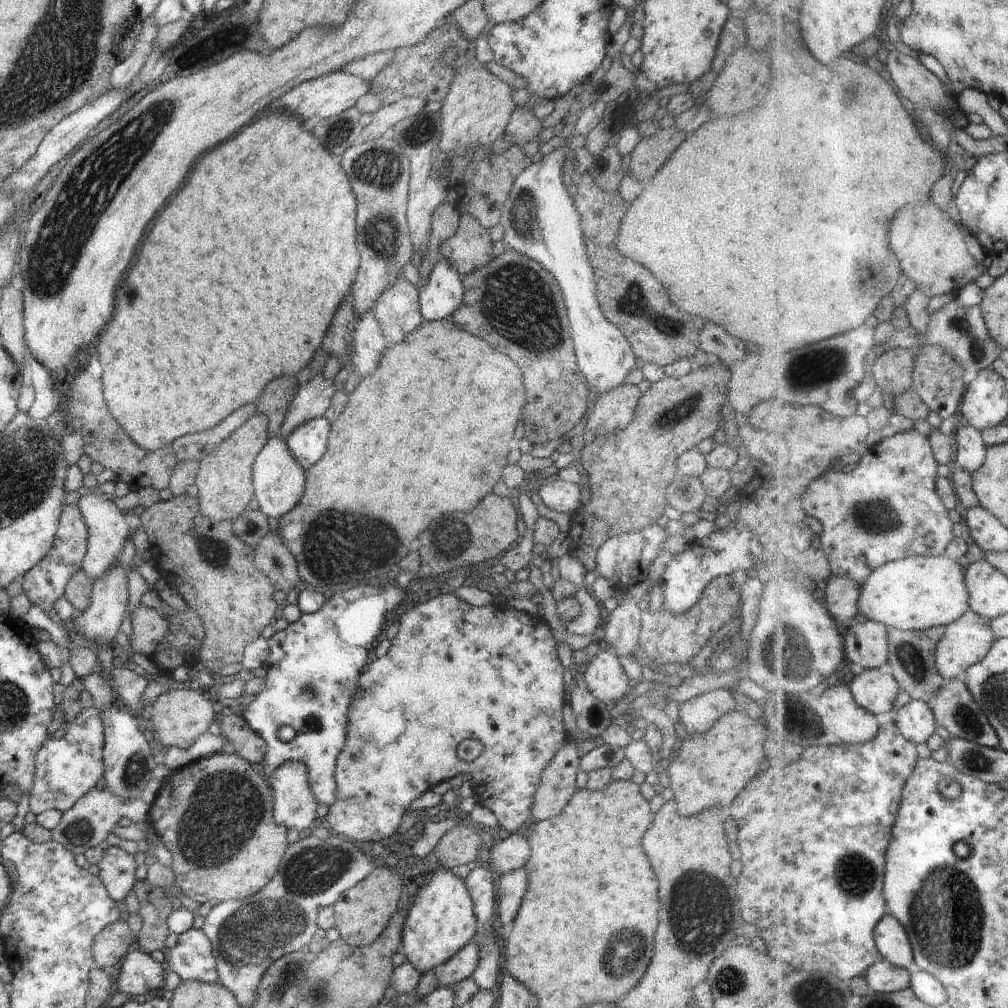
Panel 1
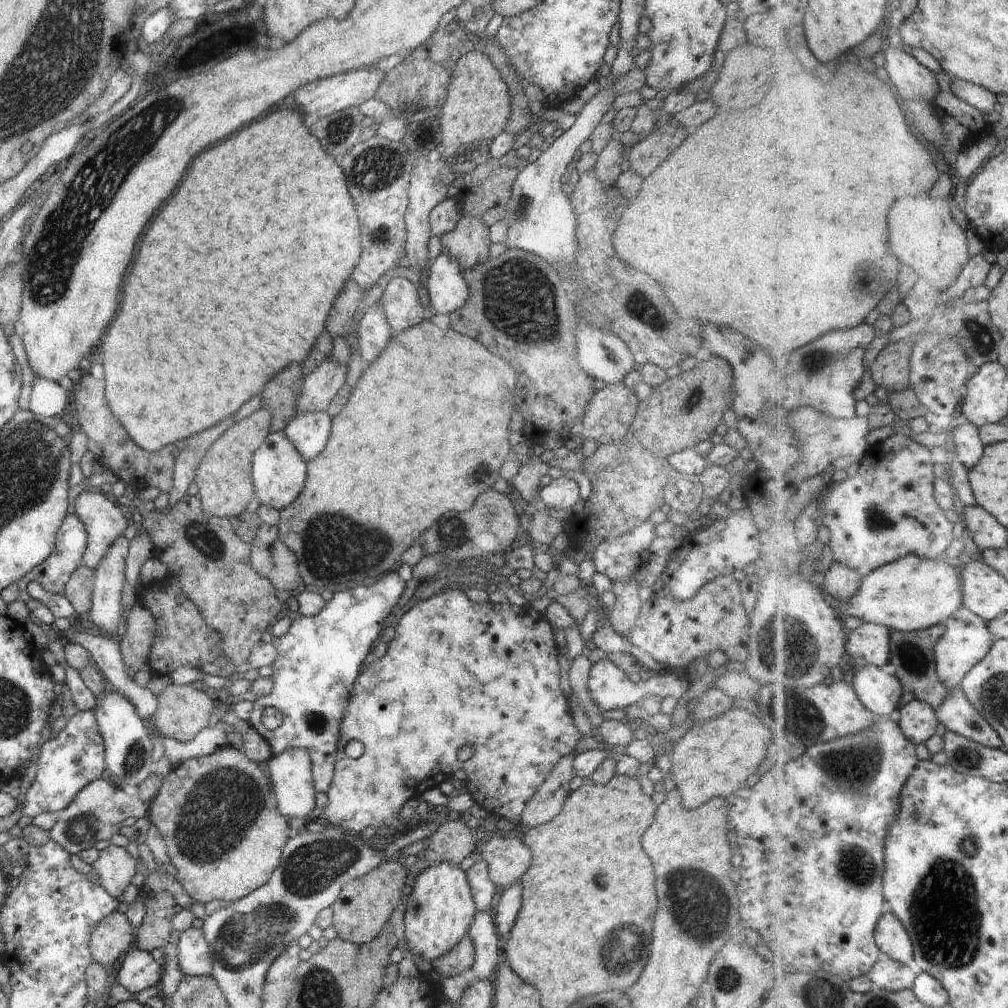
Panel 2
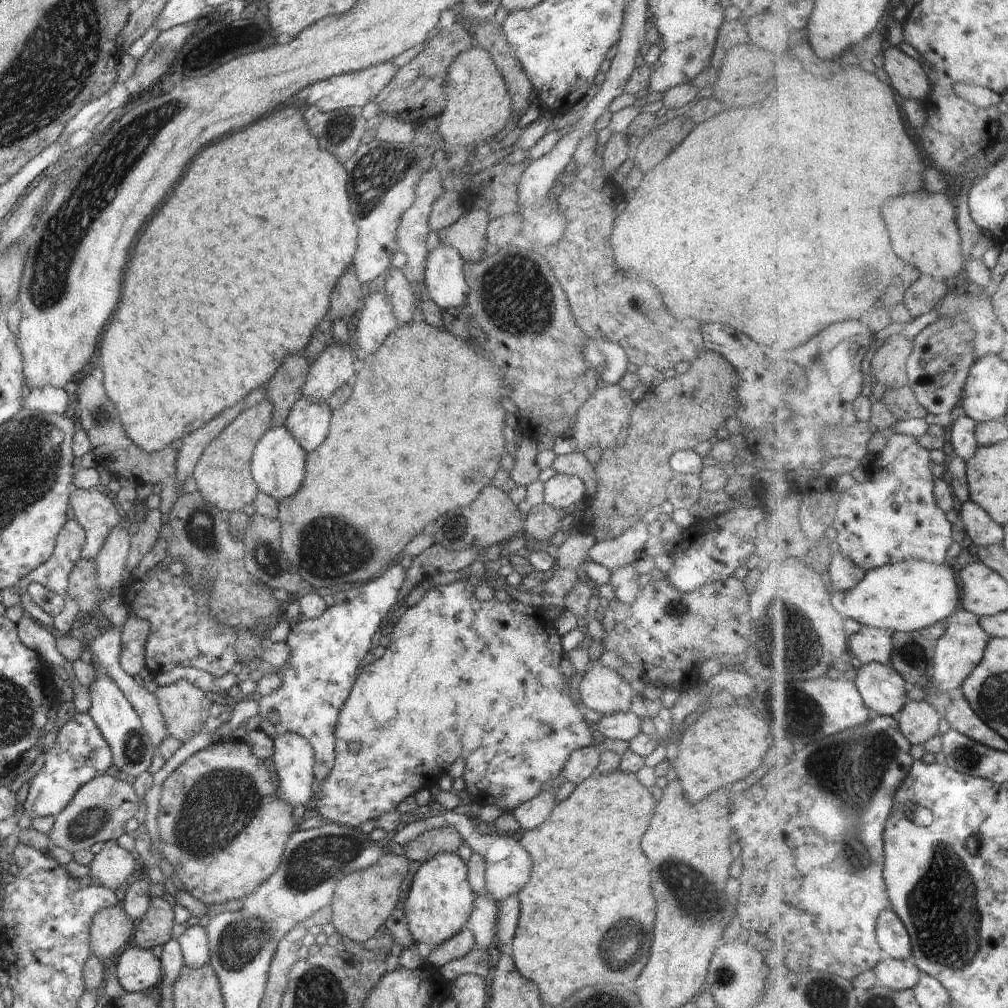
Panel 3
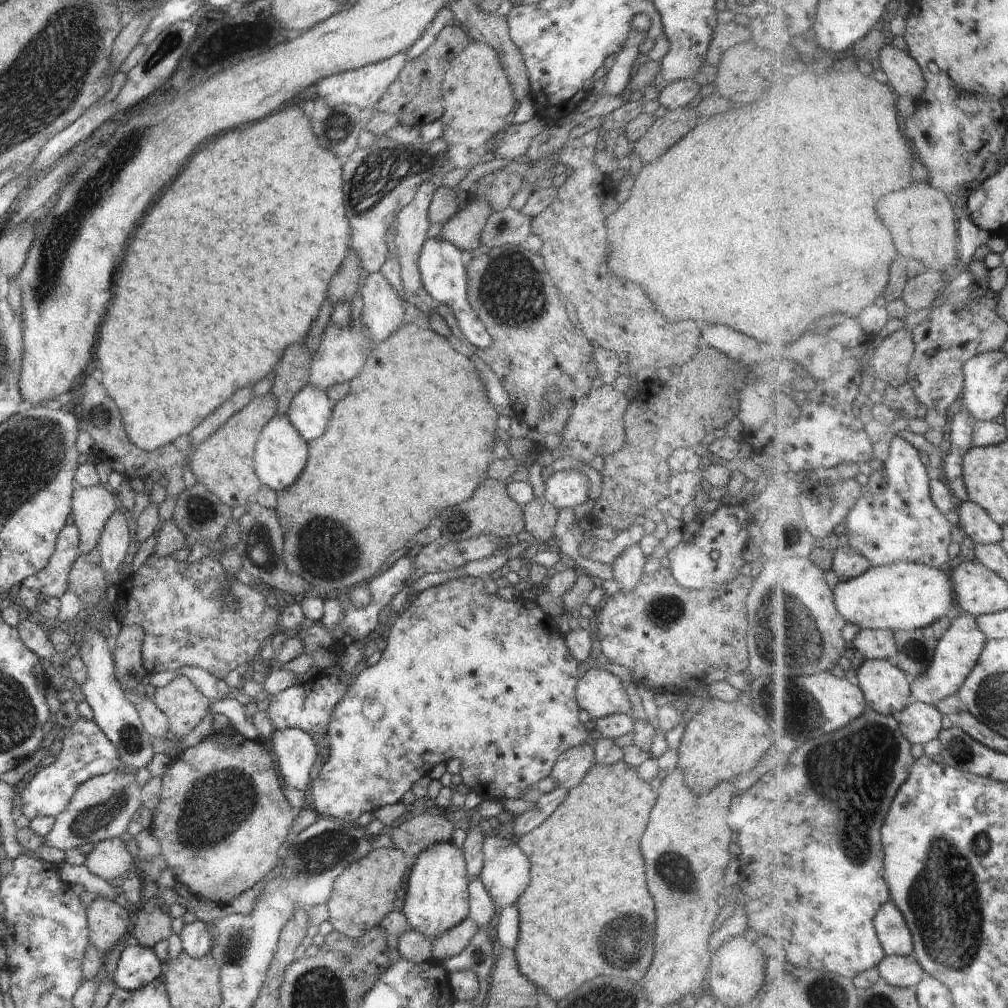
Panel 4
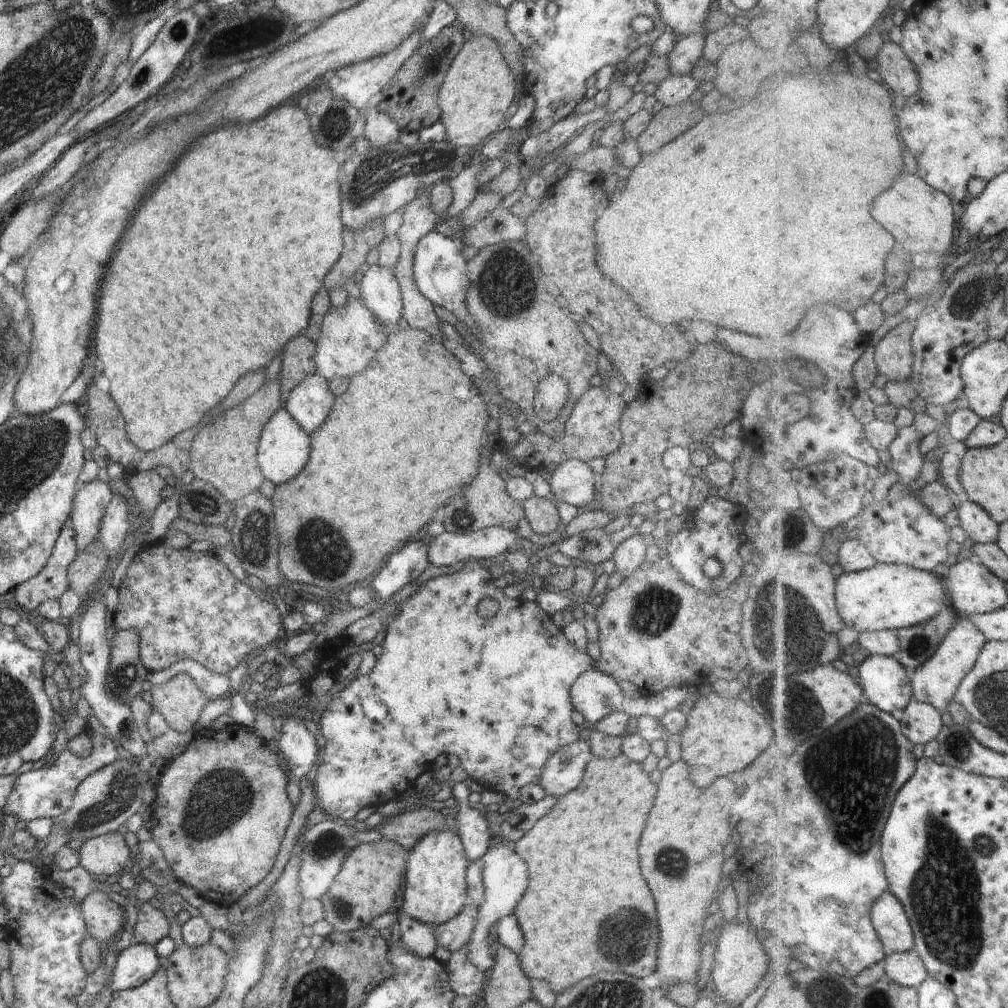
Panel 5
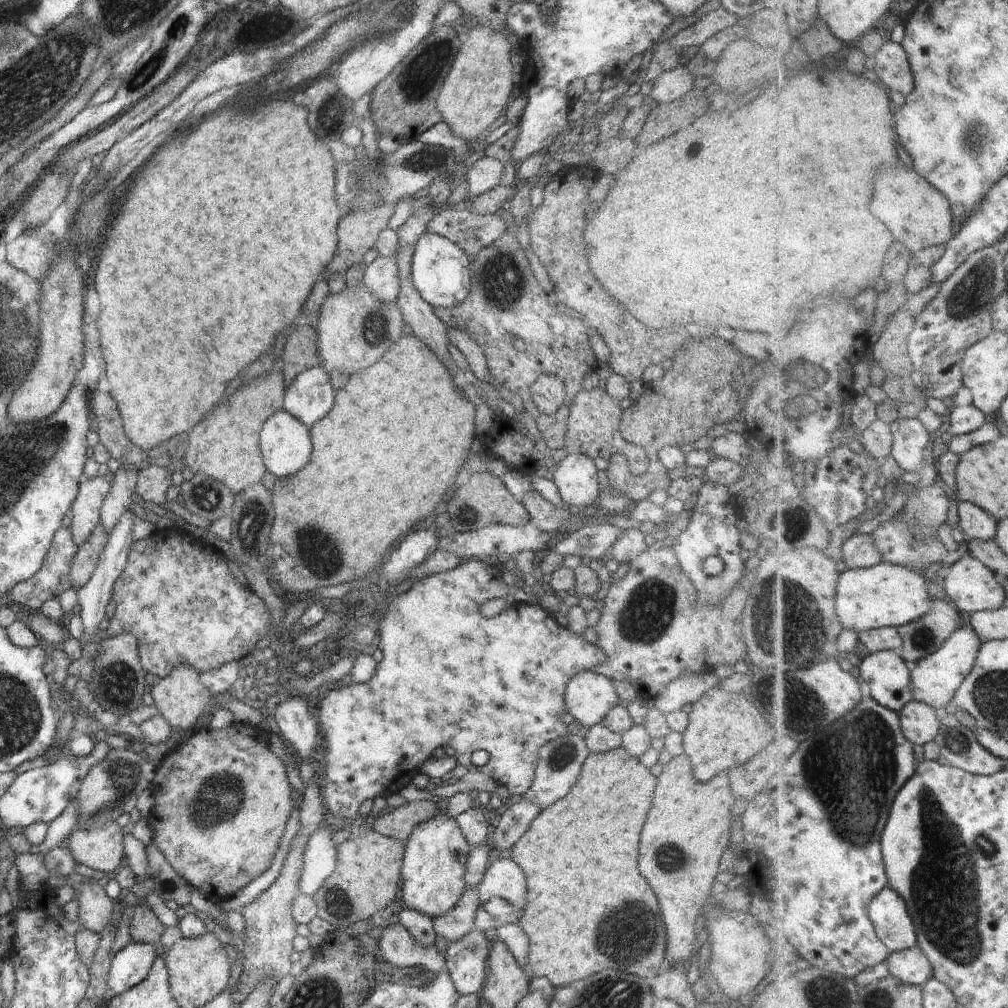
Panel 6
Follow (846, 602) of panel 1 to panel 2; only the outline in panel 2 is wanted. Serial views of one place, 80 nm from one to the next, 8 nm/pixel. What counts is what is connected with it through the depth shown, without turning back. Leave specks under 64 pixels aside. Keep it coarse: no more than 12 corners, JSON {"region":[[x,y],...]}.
{"region":[[836,562],[826,574],[824,590],[851,601],[864,580]]}

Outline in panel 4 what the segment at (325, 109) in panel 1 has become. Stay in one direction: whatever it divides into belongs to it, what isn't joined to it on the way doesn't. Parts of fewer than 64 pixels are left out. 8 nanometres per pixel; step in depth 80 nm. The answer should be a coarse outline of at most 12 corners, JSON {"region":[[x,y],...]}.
{"region":[[406,51],[315,85],[329,107],[374,109]]}

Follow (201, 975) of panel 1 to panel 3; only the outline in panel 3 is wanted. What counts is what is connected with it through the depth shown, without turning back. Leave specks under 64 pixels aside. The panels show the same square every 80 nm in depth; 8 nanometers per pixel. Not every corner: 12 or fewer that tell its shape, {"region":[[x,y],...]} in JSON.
{"region":[[205,927],[187,928],[177,939],[185,964],[209,962]]}

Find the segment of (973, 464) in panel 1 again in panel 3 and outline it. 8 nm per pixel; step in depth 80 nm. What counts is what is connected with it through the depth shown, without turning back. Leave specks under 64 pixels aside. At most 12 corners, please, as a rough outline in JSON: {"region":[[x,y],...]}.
{"region":[[959,417],[951,429],[954,454],[968,462],[981,447],[977,424]]}

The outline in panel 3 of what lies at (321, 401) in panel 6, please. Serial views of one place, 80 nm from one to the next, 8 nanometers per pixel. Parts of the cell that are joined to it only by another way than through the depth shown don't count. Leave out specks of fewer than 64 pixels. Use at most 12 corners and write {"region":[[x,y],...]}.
{"region":[[302,396],[284,425],[308,454],[326,440],[326,402]]}

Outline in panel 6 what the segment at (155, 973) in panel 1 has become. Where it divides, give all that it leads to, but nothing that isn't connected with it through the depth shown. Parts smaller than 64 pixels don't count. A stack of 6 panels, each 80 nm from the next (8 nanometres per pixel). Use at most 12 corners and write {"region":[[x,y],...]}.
{"region":[[130,942],[111,960],[115,996],[148,976],[159,947]]}

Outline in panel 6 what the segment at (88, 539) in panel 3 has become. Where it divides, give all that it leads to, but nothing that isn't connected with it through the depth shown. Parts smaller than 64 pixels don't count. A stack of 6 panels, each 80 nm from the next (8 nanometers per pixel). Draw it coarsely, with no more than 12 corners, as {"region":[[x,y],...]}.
{"region":[[98,475],[80,481],[69,508],[77,547],[100,523],[111,482]]}

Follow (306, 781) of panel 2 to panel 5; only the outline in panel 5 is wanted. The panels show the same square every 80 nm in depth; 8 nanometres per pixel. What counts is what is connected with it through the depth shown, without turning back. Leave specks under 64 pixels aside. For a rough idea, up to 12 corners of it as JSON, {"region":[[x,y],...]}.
{"region":[[297,712],[281,718],[276,749],[300,782],[318,758],[318,742]]}

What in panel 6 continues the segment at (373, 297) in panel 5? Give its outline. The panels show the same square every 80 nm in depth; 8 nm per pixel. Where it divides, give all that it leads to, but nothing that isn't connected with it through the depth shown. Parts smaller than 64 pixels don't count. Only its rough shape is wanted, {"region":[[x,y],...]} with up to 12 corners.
{"region":[[395,255],[366,264],[362,283],[379,301],[396,303],[400,279]]}

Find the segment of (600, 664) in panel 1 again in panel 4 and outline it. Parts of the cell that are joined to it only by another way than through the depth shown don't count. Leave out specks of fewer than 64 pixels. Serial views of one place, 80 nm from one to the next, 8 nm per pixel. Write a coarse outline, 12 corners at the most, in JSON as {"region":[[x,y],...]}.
{"region":[[584,668],[577,705],[594,721],[634,708],[616,675]]}

